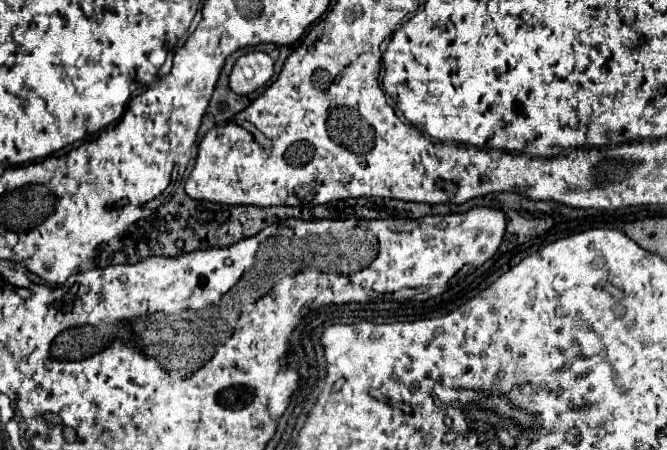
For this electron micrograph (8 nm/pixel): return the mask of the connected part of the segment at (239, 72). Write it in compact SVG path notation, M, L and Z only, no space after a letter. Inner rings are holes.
M248 52L240 56L234 64L232 76L230 76L230 88L236 94L250 94L264 86L274 74L274 62L264 52Z

